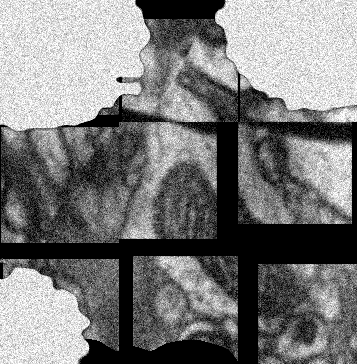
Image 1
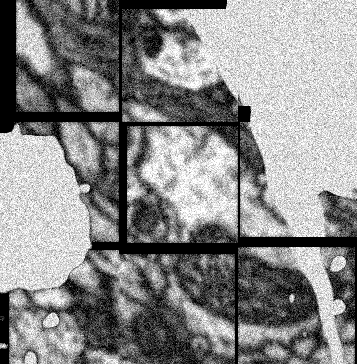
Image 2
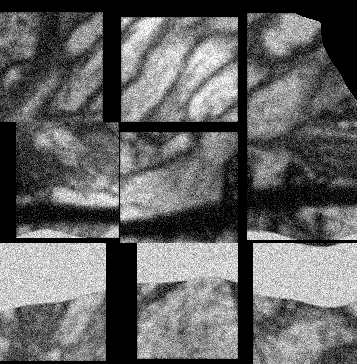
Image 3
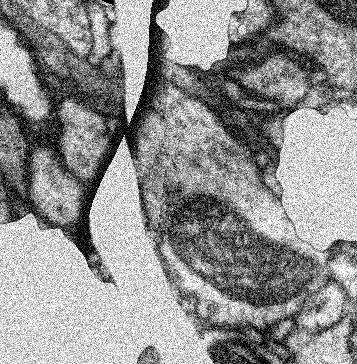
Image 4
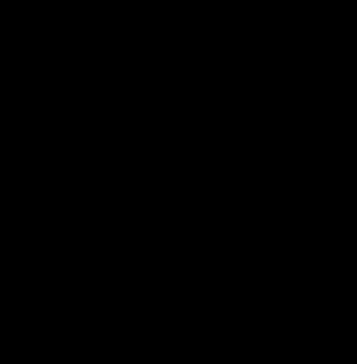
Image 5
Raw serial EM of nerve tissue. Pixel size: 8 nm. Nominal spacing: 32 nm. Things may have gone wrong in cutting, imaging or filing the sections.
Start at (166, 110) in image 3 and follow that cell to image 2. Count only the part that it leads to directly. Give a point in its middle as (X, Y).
(112, 161)

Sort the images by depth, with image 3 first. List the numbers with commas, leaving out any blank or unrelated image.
3, 1, 2, 4

